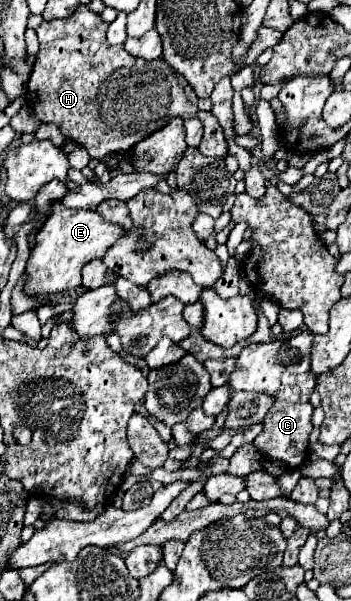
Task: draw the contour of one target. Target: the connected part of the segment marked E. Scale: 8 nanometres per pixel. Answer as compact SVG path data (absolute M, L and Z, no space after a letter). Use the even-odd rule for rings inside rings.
M55 204L45 224L35 234L35 246L25 266L25 294L27 296L49 296L61 290L71 290L81 286L81 270L93 258L101 258L111 244L123 234L119 224L105 222L93 210L73 210L61 204Z

